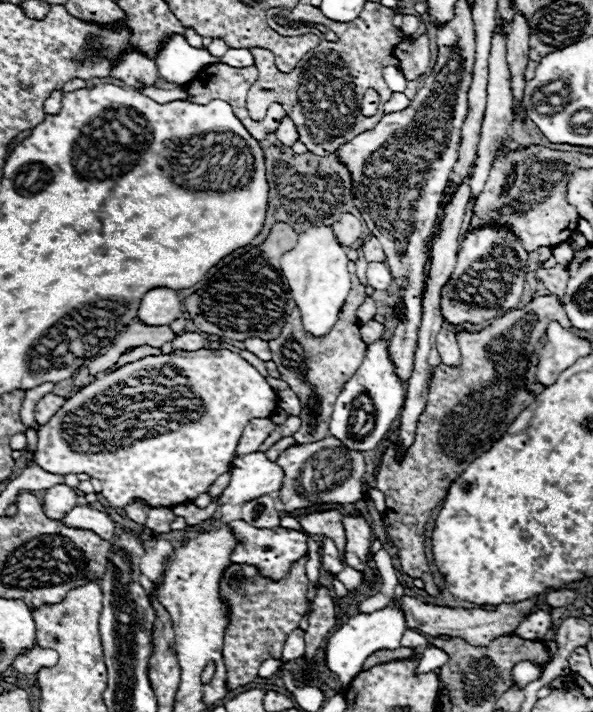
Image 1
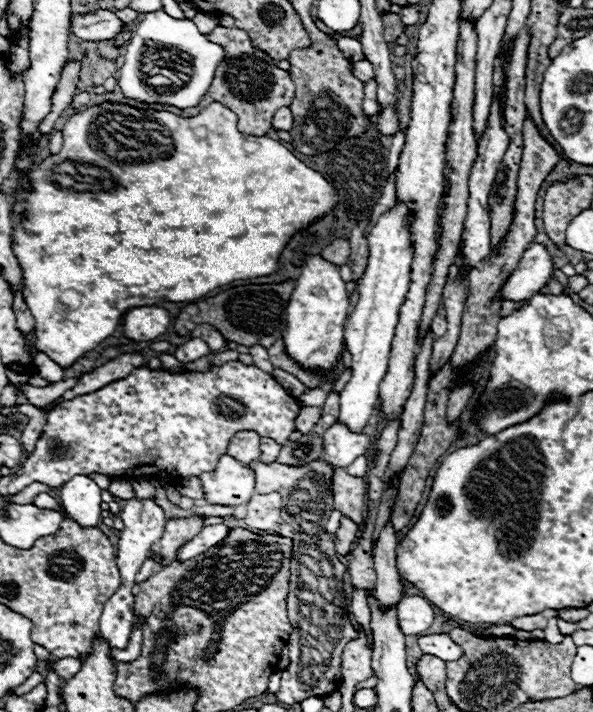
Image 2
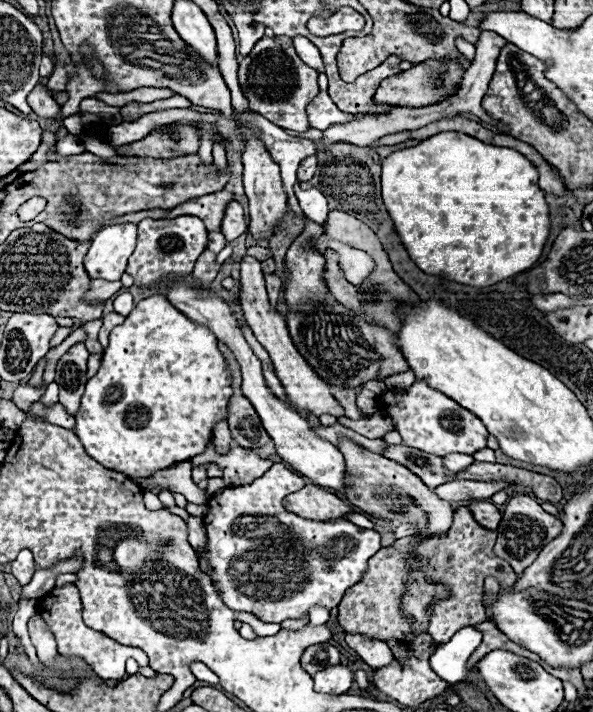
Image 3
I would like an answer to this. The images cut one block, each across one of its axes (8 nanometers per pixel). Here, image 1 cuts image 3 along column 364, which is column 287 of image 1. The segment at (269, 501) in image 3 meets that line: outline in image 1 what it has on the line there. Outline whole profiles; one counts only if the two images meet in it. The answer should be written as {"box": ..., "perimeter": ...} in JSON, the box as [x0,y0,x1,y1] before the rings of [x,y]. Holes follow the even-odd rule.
{"box":[228,520,308,580],"perimeter":[[[234,520],[228,526],[232,528],[234,538],[238,540],[236,548],[232,550],[230,560],[236,564],[254,564],[264,576],[272,576],[274,580],[284,578],[286,572],[290,570],[292,562],[296,562],[300,556],[304,556],[308,552],[306,536],[296,530],[288,530],[282,526],[278,526],[274,530],[262,530],[262,528],[252,528],[244,520]]]}

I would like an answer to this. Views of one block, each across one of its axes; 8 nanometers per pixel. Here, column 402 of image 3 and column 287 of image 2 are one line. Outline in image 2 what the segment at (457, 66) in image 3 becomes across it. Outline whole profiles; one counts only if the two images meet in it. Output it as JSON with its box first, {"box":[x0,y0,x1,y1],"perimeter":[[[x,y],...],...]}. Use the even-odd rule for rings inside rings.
{"box":[174,26,296,136],"perimeter":[[[216,26],[208,34],[208,40],[220,44],[226,52],[224,60],[218,64],[218,70],[214,74],[210,90],[202,96],[198,106],[186,108],[186,110],[174,110],[174,112],[184,116],[184,118],[190,118],[190,116],[196,116],[200,112],[200,106],[204,108],[212,102],[222,102],[226,108],[236,112],[240,132],[254,134],[254,136],[264,136],[272,128],[270,122],[272,122],[274,112],[292,104],[296,88],[294,88],[294,82],[292,82],[290,74],[286,70],[278,68],[276,60],[272,60],[266,52],[256,50],[252,46],[250,36],[240,28]]]}

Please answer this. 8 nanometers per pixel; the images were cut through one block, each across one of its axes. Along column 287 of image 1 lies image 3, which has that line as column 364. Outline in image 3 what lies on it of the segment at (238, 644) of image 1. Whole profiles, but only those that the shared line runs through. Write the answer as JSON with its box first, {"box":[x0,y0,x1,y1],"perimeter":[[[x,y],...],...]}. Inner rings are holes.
{"box":[338,506,518,644],"perimeter":[[[460,506],[454,512],[454,524],[442,536],[404,536],[396,540],[392,546],[380,548],[370,560],[364,580],[354,584],[338,604],[338,624],[346,634],[360,634],[370,640],[404,640],[414,632],[414,620],[402,614],[402,596],[406,594],[406,582],[410,570],[418,570],[428,580],[434,580],[440,586],[448,588],[448,596],[442,600],[434,600],[430,604],[430,622],[426,632],[432,636],[434,644],[446,644],[460,628],[476,626],[486,620],[486,612],[482,606],[482,586],[484,580],[492,574],[500,582],[500,588],[512,588],[518,578],[506,560],[494,556],[496,532],[482,528],[468,506]]]}

